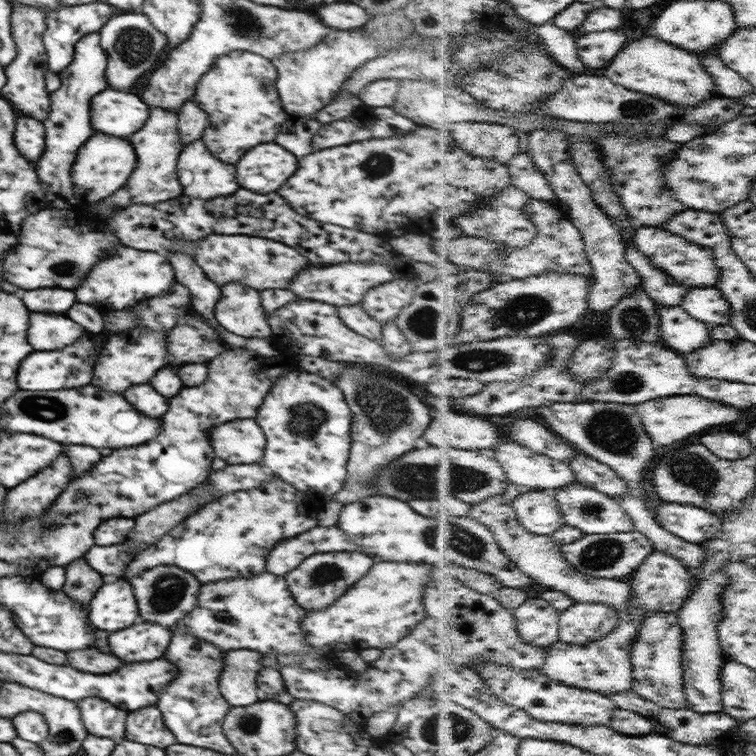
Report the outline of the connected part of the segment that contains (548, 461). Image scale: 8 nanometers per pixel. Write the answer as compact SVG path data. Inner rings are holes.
M511 440L500 443L497 450L511 482L523 488L544 488L544 490L564 488L578 482L573 466L563 460L554 460L548 455Z

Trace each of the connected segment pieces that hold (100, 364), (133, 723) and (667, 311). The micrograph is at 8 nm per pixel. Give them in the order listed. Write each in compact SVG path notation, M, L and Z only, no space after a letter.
M124 330L122 334L116 334L108 340L106 348L98 356L98 362L94 366L94 378L92 384L106 390L122 394L132 384L148 384L150 378L166 364L166 338L162 332L144 332L144 330Z
M148 706L144 710L136 710L128 714L126 738L156 748L168 748L177 744L174 734L164 726L162 714L156 706Z
M659 305L660 337L681 353L697 352L713 340L712 326L696 318L684 306Z

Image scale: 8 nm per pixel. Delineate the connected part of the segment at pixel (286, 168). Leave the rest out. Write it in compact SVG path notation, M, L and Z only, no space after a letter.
M278 144L254 146L236 164L236 178L240 188L256 194L276 192L298 168L294 154Z

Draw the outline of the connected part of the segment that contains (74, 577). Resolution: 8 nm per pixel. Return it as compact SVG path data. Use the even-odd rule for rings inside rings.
M84 558L73 560L65 566L63 591L78 605L88 610L96 590L102 586L102 578L96 570L88 566Z

